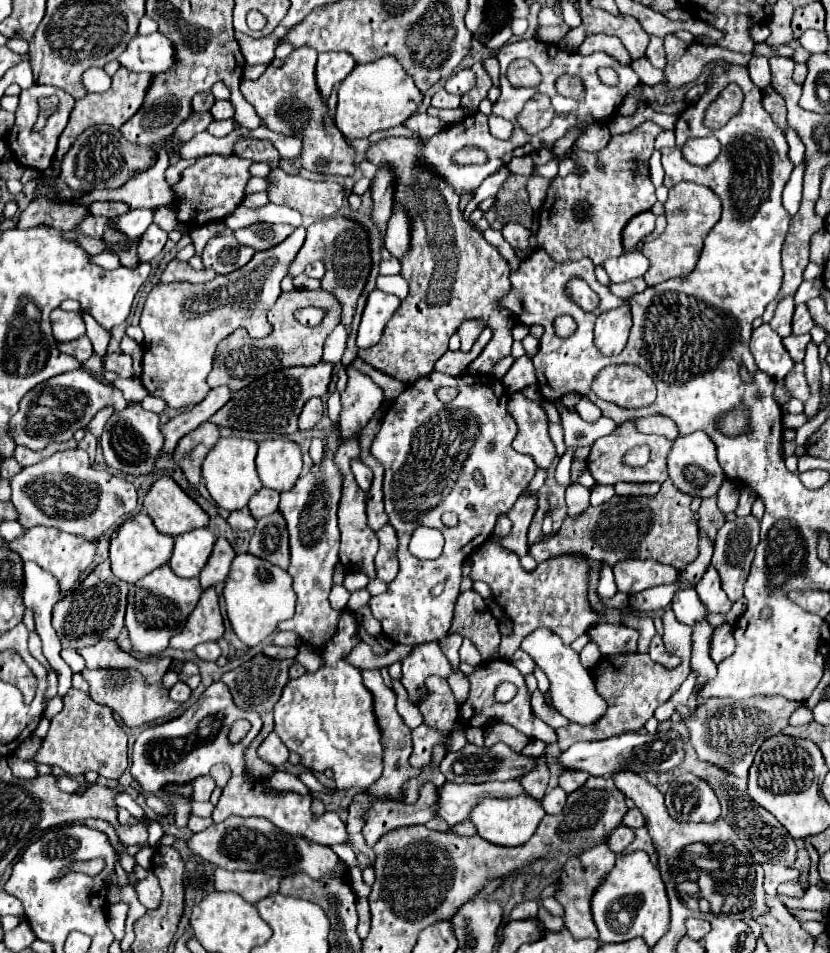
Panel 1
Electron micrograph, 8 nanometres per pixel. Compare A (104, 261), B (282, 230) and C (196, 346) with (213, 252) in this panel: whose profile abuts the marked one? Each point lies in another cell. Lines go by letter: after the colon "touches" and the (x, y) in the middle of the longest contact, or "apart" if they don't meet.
A: apart
B: touches (243, 243)
C: touches (239, 267)

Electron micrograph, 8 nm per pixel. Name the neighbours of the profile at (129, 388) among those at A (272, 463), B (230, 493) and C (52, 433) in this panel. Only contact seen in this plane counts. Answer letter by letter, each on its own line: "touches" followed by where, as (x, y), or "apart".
A: apart
B: apart
C: touches (109, 385)

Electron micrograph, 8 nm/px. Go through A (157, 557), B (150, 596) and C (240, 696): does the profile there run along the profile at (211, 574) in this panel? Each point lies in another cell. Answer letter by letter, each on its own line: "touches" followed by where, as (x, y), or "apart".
A: apart
B: touches (199, 583)
C: apart

